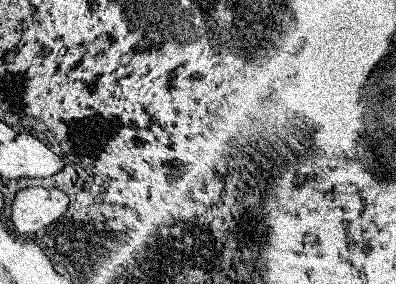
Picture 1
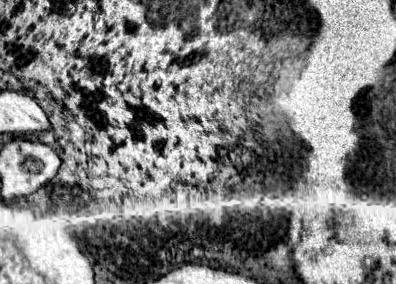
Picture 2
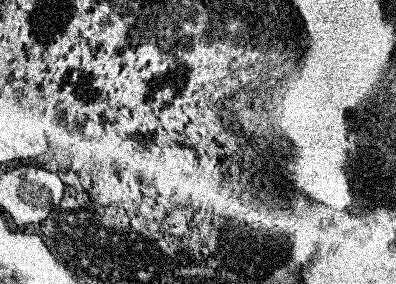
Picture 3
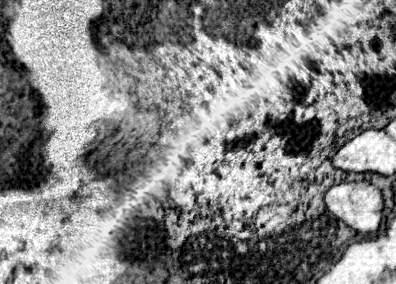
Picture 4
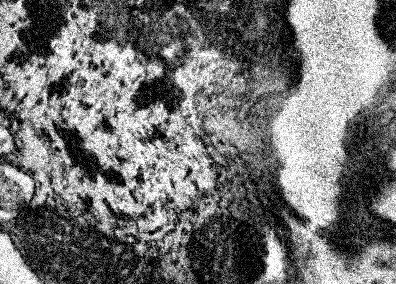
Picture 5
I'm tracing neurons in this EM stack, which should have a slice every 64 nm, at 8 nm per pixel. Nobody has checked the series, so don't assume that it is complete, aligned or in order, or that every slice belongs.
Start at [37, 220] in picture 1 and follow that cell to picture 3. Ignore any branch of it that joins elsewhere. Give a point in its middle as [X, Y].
[28, 194]

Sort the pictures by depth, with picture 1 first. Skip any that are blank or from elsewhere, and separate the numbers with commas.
1, 4, 2, 3, 5

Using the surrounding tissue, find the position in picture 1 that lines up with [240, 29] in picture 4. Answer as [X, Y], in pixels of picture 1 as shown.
[155, 38]

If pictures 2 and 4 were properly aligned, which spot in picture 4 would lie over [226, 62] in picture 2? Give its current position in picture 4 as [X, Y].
[178, 74]

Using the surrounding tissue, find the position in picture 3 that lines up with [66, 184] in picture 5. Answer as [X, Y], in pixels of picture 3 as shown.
[91, 179]

